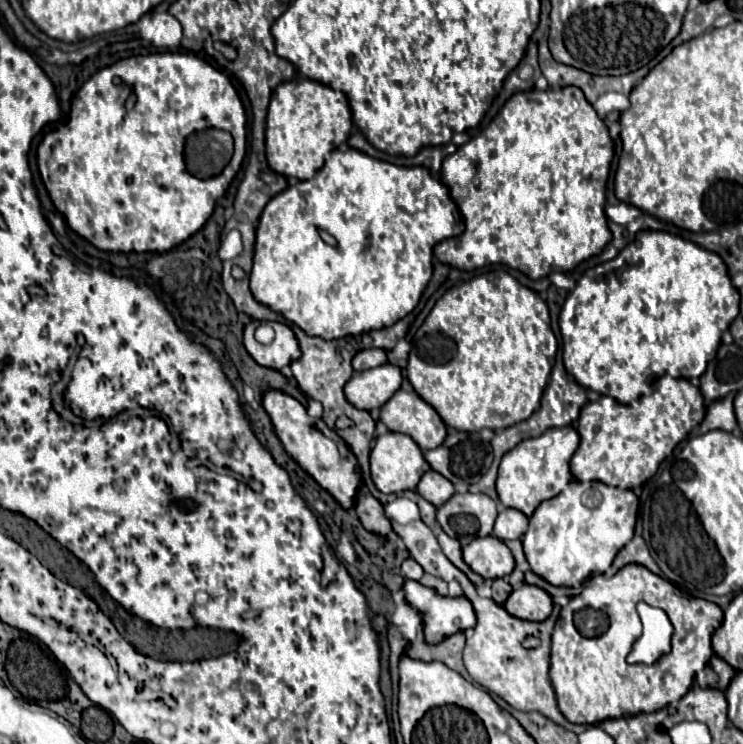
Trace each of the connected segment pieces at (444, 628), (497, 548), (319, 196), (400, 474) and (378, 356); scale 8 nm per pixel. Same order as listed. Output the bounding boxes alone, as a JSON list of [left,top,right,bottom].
[[402,579,476,645],[462,537,514,579],[248,149,464,341],[370,431,430,493],[352,349,388,371]]

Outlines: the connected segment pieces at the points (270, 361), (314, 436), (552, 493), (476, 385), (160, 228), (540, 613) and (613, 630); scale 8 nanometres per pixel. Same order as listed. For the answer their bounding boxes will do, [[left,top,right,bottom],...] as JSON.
[[242,321,300,369],[262,389,360,507],[496,427,580,517],[406,271,557,433],[38,52,247,253],[504,583,552,621],[550,565,722,725]]

